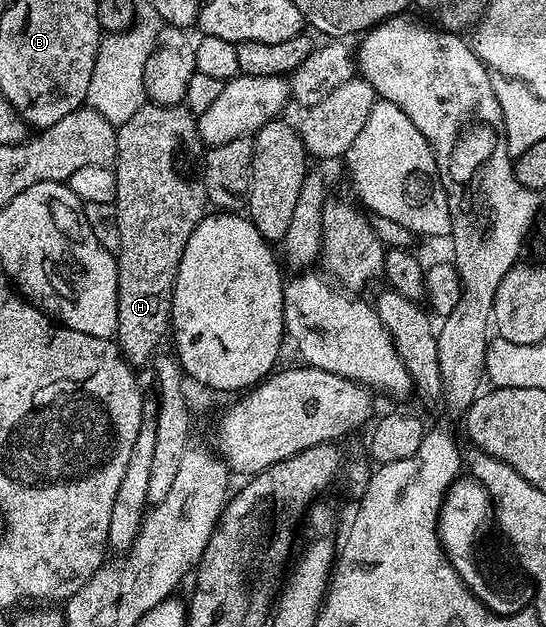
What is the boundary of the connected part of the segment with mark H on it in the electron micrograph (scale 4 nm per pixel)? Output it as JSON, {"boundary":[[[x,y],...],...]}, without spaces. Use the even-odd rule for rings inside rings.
{"boundary":[[[145,103],[138,111],[134,111],[134,115],[130,115],[130,119],[126,119],[126,123],[122,123],[116,131],[116,159],[114,168],[116,171],[116,217],[118,235],[120,236],[120,245],[118,252],[115,254],[116,270],[118,271],[118,327],[114,334],[114,340],[120,346],[120,353],[128,360],[128,364],[133,367],[141,367],[153,360],[156,348],[163,343],[164,337],[169,336],[170,326],[172,323],[172,292],[174,291],[174,283],[176,282],[176,269],[182,263],[182,251],[184,245],[190,239],[190,235],[194,231],[194,227],[198,227],[198,223],[206,216],[206,210],[209,208],[210,202],[206,195],[206,187],[202,176],[202,142],[200,132],[196,130],[197,118],[183,104],[162,106],[153,103]]]}

